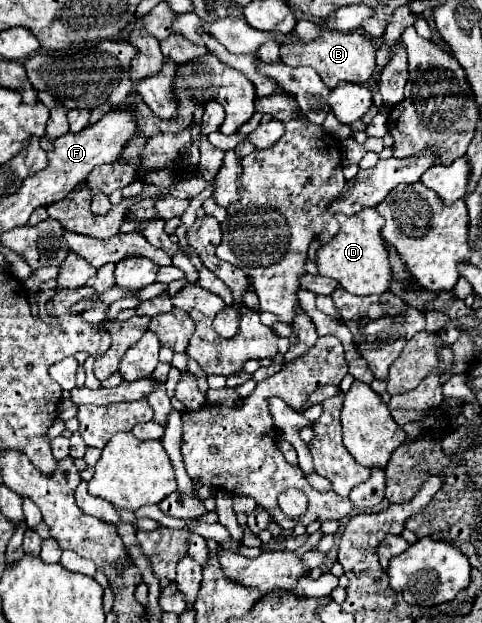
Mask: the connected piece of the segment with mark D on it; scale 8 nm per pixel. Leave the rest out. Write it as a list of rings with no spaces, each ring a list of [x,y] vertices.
[[[361,209],[355,215],[339,215],[339,233],[317,249],[317,269],[323,277],[333,277],[353,295],[381,295],[389,289],[391,267],[381,241],[383,217],[373,209]]]

